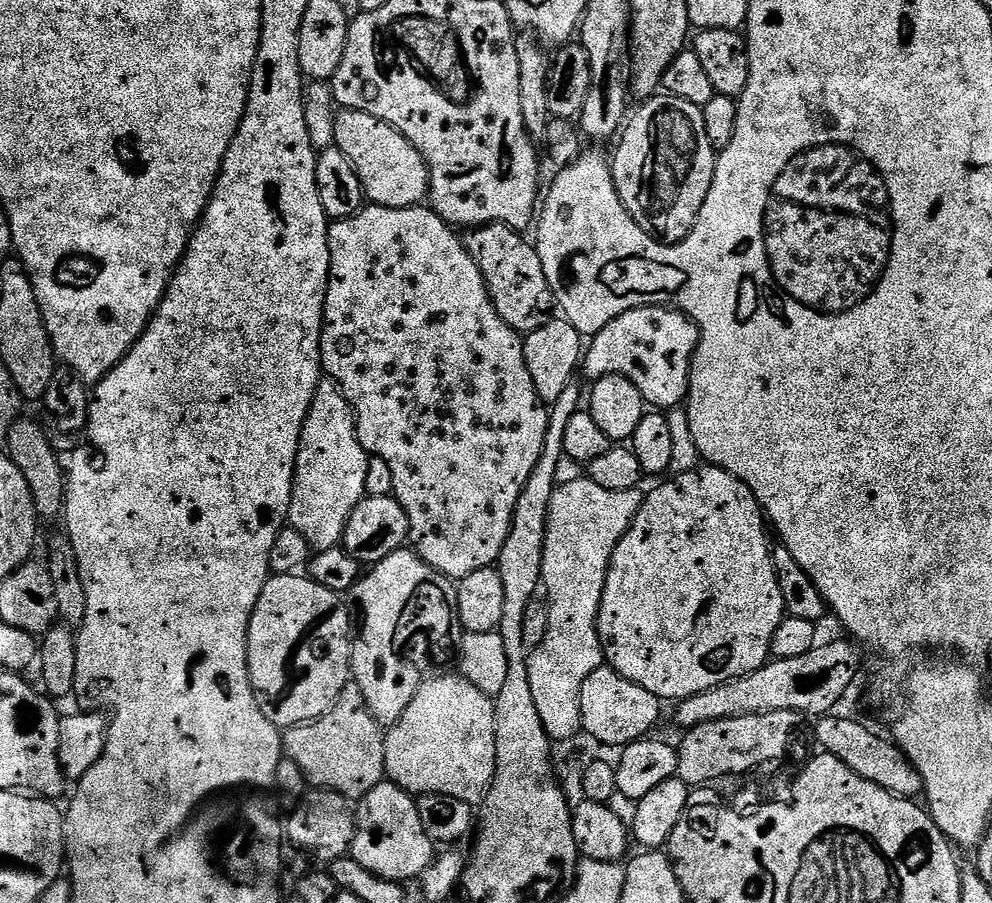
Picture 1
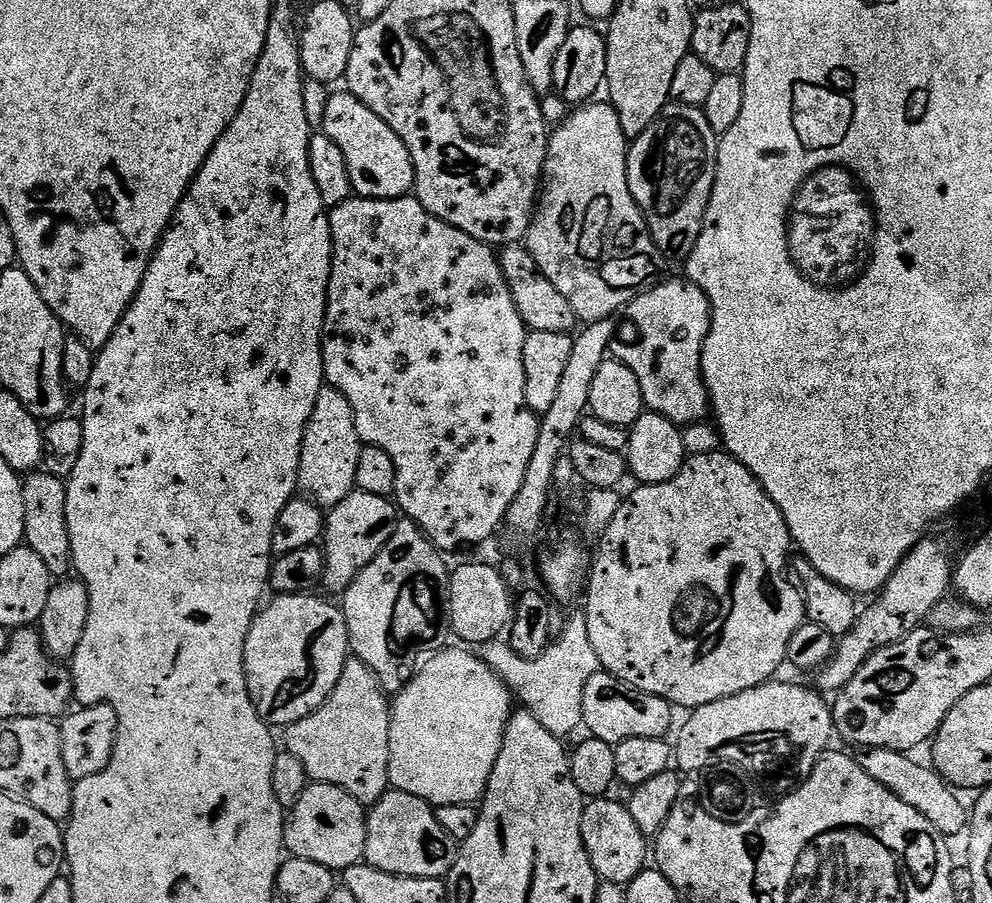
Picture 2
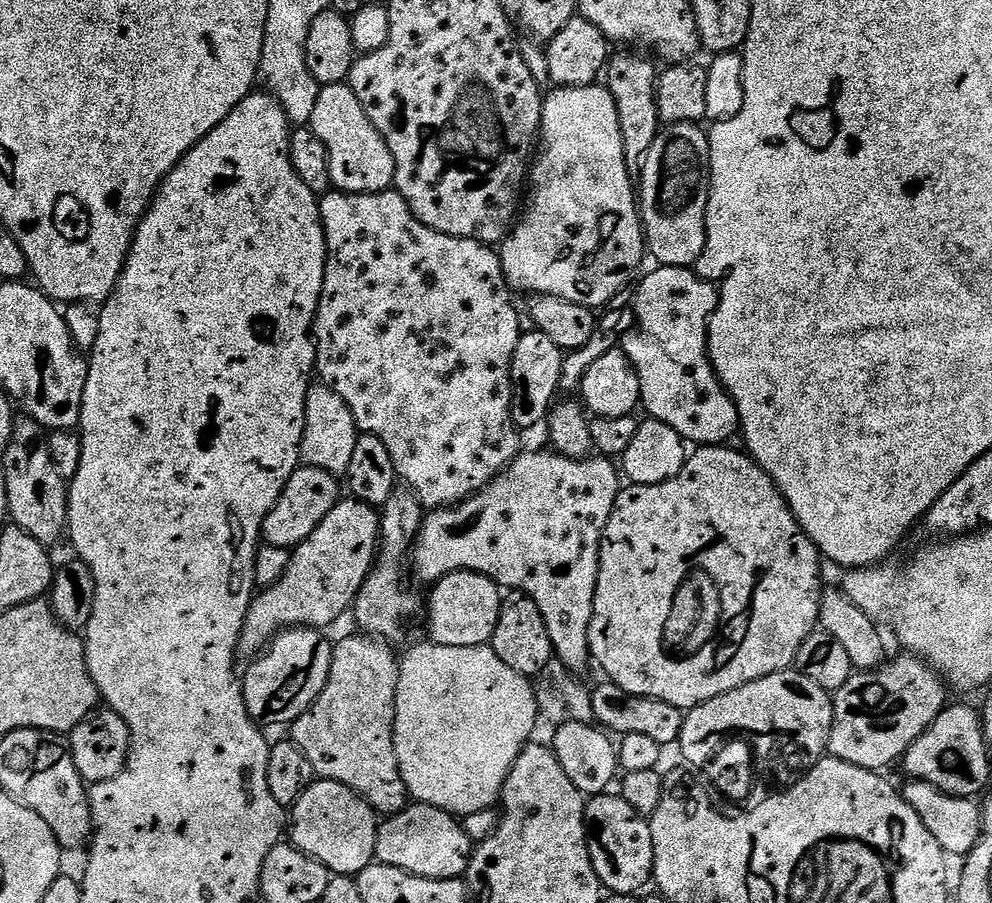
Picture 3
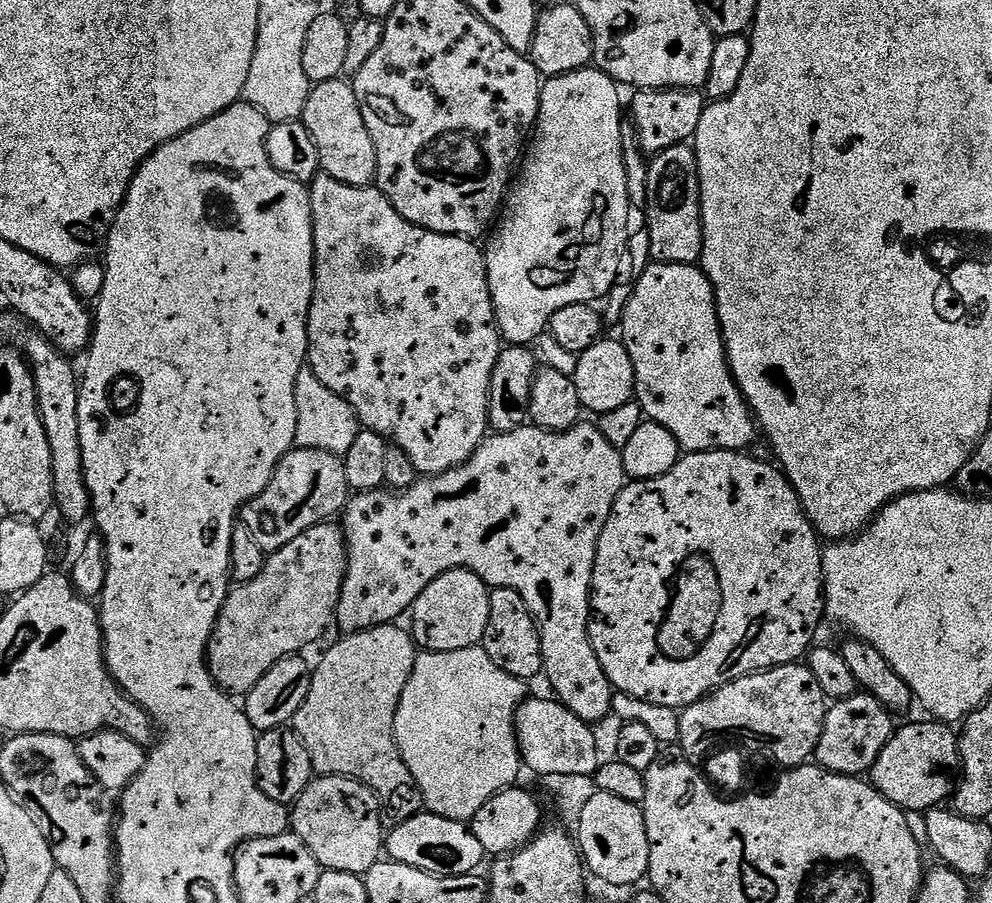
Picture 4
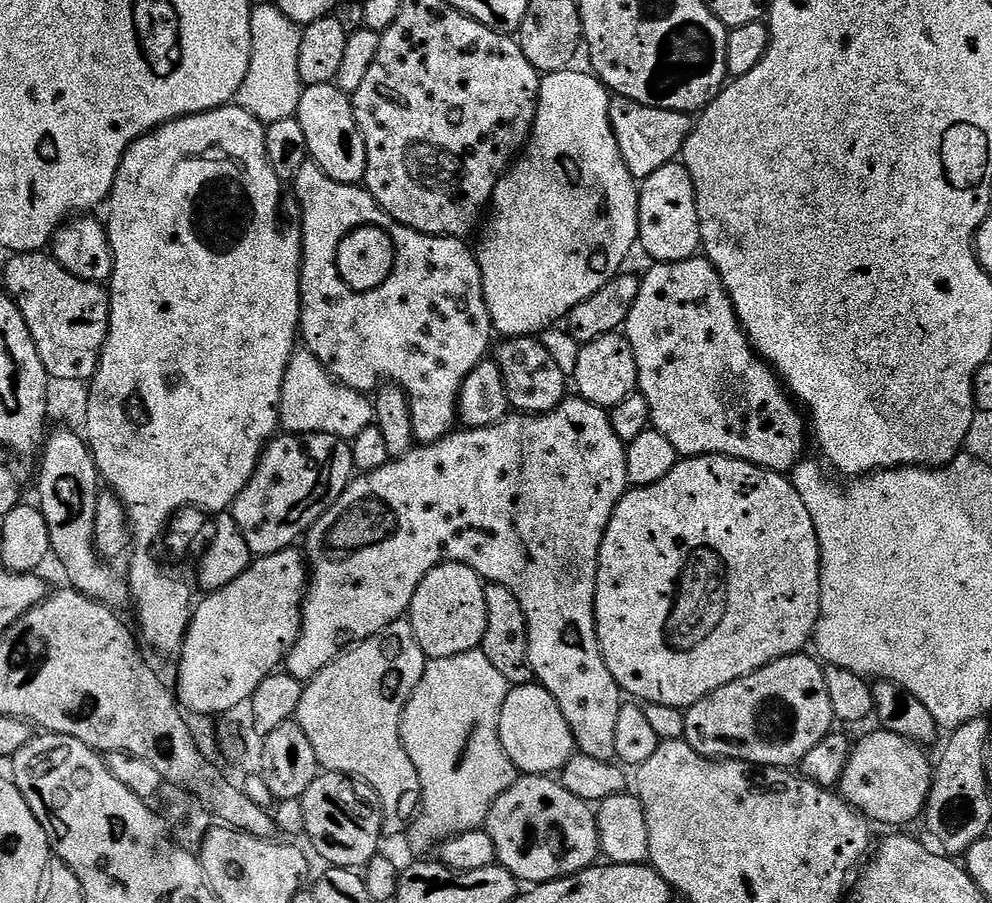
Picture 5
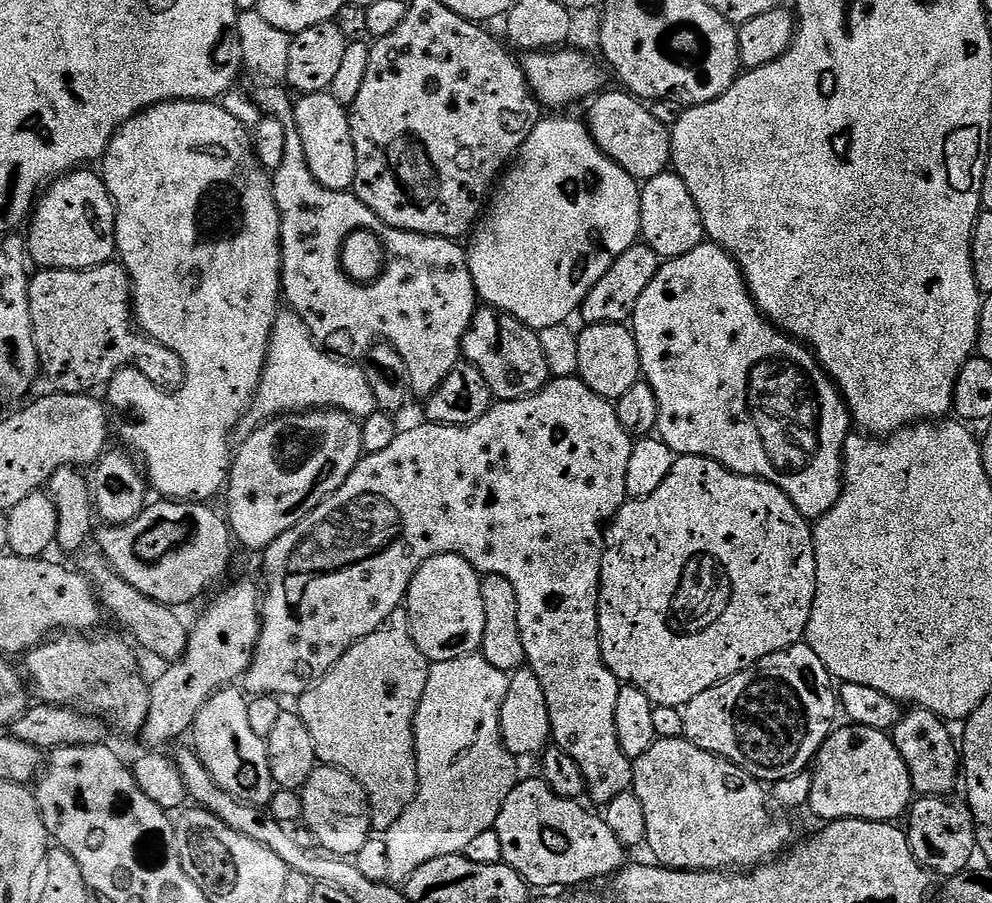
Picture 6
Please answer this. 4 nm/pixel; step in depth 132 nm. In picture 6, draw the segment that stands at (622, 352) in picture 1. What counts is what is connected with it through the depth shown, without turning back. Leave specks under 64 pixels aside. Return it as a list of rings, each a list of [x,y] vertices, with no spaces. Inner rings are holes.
[[[705,242],[690,250],[690,254],[675,256],[673,260],[664,260],[658,274],[654,274],[650,286],[646,286],[642,298],[638,298],[638,306],[632,315],[630,327],[636,336],[643,379],[654,390],[654,398],[658,398],[656,432],[659,439],[663,440],[666,446],[670,446],[670,450],[676,456],[701,456],[718,462],[731,472],[743,476],[759,476],[760,479],[778,486],[778,490],[782,490],[790,498],[790,502],[794,502],[796,509],[812,522],[825,516],[834,506],[834,502],[838,502],[840,491],[844,488],[844,443],[853,427],[848,405],[844,403],[836,383],[816,361],[812,349],[781,332],[776,325],[761,316],[755,302],[752,301],[752,295],[748,293],[747,284],[744,283],[744,273],[723,248]]]

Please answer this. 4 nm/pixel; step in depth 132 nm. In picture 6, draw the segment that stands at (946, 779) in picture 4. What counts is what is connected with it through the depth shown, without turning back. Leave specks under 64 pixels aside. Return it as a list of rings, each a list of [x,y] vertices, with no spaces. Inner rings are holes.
[[[851,722],[845,725],[845,728],[837,727],[833,730],[819,752],[816,753],[815,761],[810,768],[812,785],[810,786],[810,798],[806,805],[807,811],[812,811],[820,822],[833,820],[899,821],[899,816],[901,819],[907,813],[914,799],[910,770],[906,770],[906,762],[902,762],[902,754],[898,754],[889,733],[882,730],[870,730],[870,726]]]

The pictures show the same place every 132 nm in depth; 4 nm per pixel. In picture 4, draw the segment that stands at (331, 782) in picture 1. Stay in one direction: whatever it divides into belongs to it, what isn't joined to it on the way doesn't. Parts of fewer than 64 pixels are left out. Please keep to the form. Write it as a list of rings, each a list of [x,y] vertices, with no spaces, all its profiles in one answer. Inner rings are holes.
[[[383,624],[377,628],[367,628],[365,632],[341,635],[341,640],[321,658],[320,665],[311,669],[310,690],[290,721],[310,754],[313,773],[317,777],[349,776],[365,784],[380,803],[381,817],[392,826],[414,818],[424,808],[424,799],[414,774],[410,774],[394,734],[394,718],[402,690],[406,690],[406,682],[410,682],[410,674],[418,655],[418,645],[411,631],[407,627],[400,627],[396,624]]]

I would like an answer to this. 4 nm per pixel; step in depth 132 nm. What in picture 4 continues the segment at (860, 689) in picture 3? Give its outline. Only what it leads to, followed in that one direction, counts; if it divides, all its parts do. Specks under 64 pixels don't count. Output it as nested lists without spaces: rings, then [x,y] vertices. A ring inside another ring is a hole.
[[[863,690],[835,701],[824,715],[824,729],[814,753],[815,763],[843,776],[863,777],[871,773],[878,754],[882,754],[882,746],[894,735],[892,720],[893,713]]]

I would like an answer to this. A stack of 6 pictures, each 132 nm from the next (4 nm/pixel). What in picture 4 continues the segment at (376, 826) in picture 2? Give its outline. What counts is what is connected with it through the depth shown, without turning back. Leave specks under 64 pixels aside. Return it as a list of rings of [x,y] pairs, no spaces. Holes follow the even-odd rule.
[[[427,810],[395,825],[387,833],[386,856],[389,861],[426,870],[432,876],[470,876],[486,860],[482,842],[474,838],[471,827],[465,821],[442,818]]]

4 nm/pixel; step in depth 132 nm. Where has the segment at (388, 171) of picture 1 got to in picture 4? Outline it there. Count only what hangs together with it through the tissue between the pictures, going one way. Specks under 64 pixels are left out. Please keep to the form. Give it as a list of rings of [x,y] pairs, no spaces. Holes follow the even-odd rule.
[[[344,78],[315,85],[304,107],[303,122],[318,146],[318,158],[323,172],[346,182],[350,186],[367,188],[375,181],[378,154],[374,150],[374,138],[366,130],[358,98],[351,83]]]

